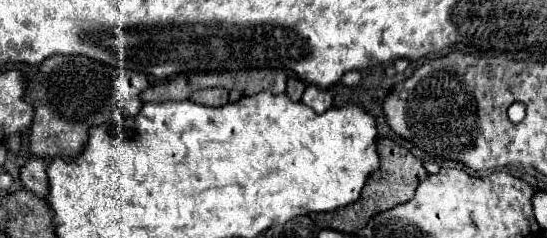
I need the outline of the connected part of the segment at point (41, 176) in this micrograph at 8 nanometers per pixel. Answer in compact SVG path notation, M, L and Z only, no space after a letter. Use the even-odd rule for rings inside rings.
M33 159L21 169L21 183L25 189L33 191L37 197L45 199L49 193L47 187L47 163L43 159Z

